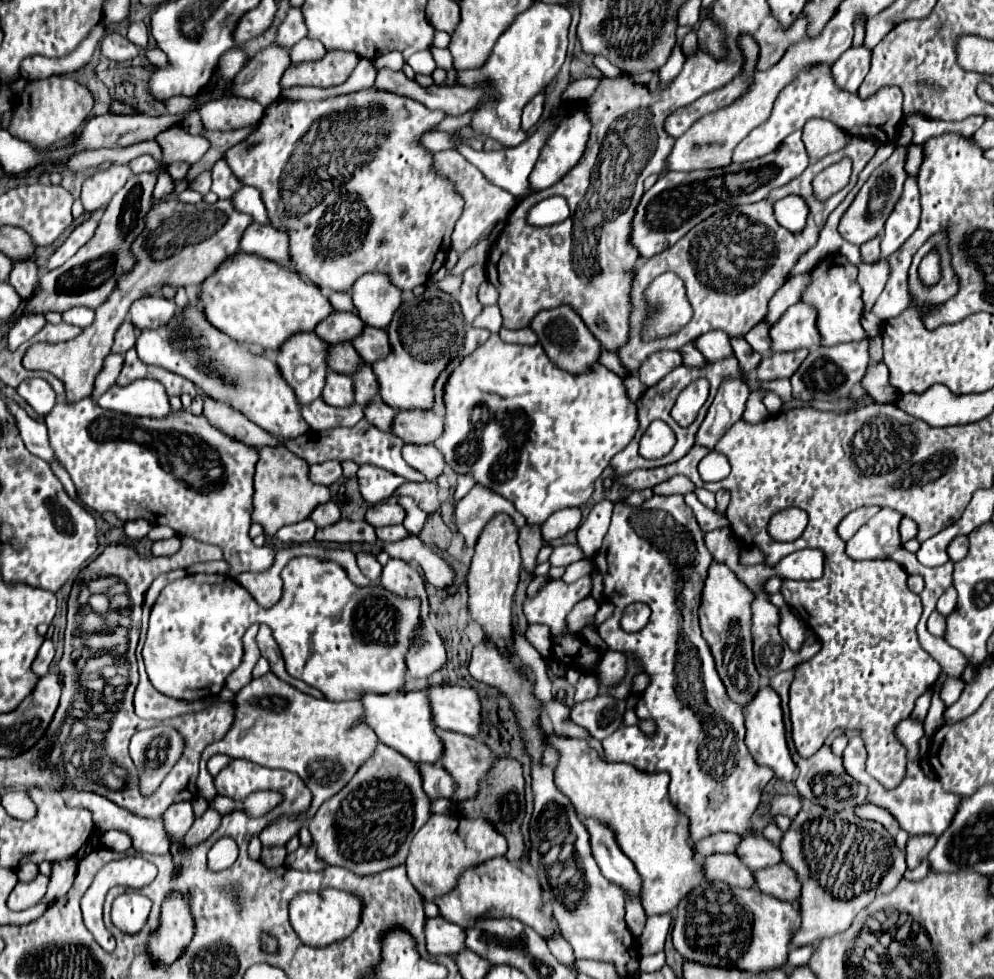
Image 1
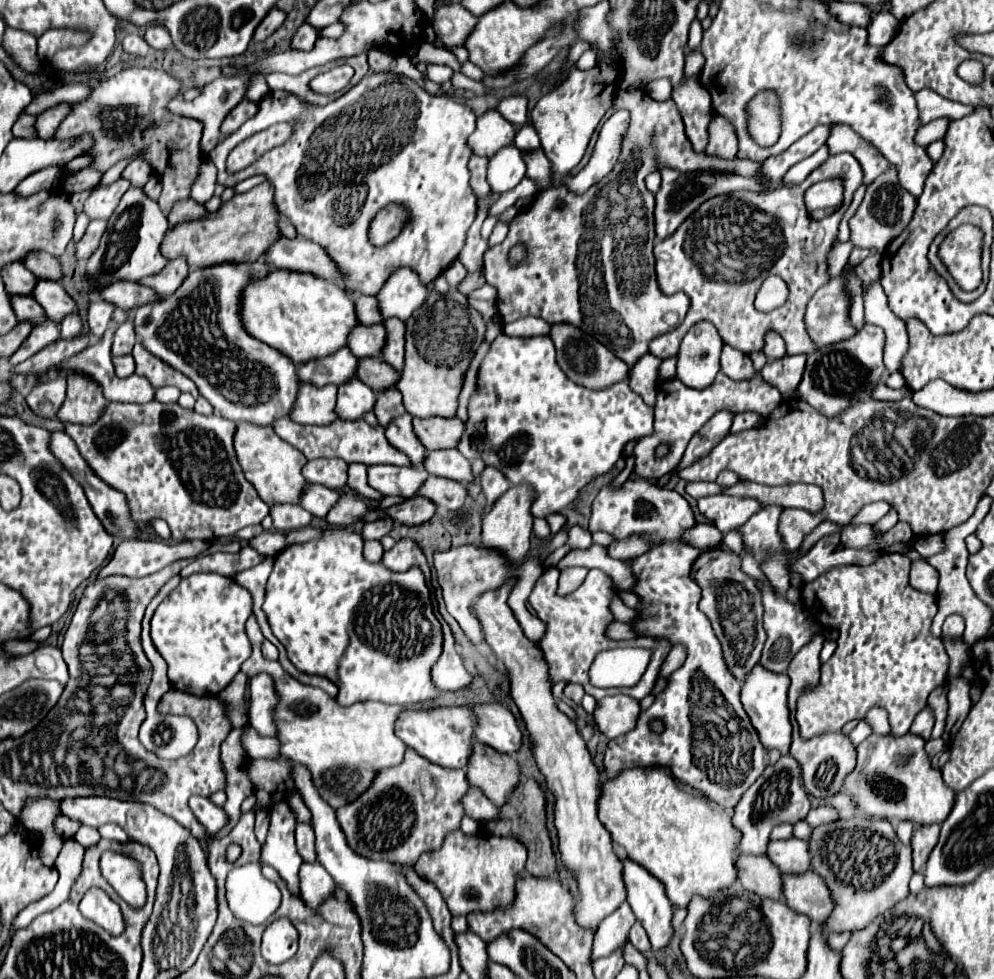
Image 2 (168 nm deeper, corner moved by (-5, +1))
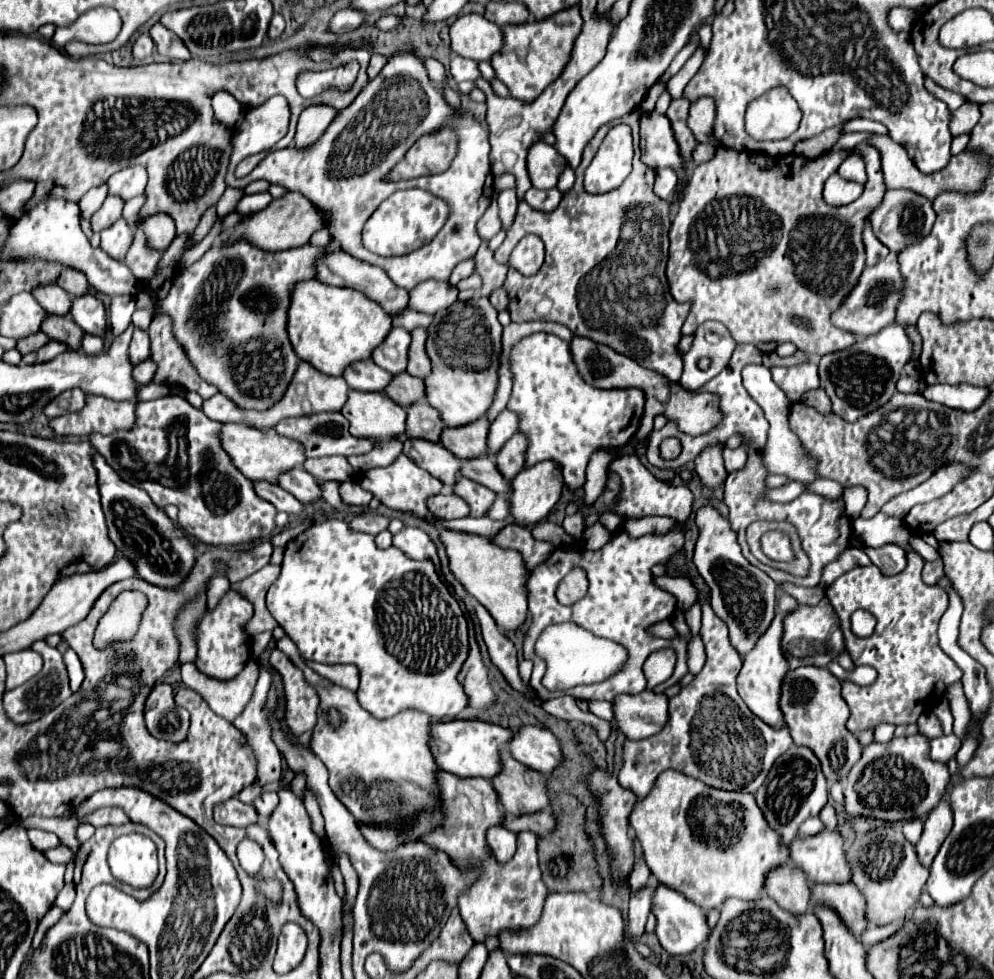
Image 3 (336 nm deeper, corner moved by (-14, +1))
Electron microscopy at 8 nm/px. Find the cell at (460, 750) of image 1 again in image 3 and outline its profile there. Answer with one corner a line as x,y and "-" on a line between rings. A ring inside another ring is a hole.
506,746
504,750
500,750
500,764
500,774
496,774
496,778
492,778
490,782
506,814
522,816
548,806
544,774
516,762

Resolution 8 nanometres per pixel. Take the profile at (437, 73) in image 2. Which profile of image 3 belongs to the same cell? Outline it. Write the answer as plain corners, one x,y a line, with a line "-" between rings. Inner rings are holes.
456,56
454,60
450,60
450,74
454,76
456,82
462,82
462,80
476,80
476,78
480,76
478,64
472,62
472,60
460,58
460,56

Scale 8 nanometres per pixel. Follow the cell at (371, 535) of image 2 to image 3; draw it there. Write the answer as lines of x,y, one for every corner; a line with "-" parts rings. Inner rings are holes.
370,514
370,516
356,516
350,526
352,530
358,530
358,532
366,532
366,534
380,534
382,530
386,530
390,524
390,518
382,516
382,514

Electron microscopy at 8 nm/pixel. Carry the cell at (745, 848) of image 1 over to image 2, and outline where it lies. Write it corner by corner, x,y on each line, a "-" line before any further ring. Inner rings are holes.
799,838
773,840
767,850
771,862
781,868
783,874
805,874
811,868
809,842

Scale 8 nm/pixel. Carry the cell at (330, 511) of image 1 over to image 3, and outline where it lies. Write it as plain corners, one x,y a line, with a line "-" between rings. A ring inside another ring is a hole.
302,466
284,474
280,480
282,480
280,482
282,488
288,490
292,496
296,496
302,504
310,504
310,502
316,502
322,498
320,482
316,478
312,478

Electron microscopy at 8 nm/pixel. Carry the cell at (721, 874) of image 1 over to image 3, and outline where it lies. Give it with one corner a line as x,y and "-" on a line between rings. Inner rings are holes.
790,864
776,866
776,870
768,872
768,878
764,880
764,892
774,898
780,908
792,914
808,912
810,886
804,878
804,872
792,868

